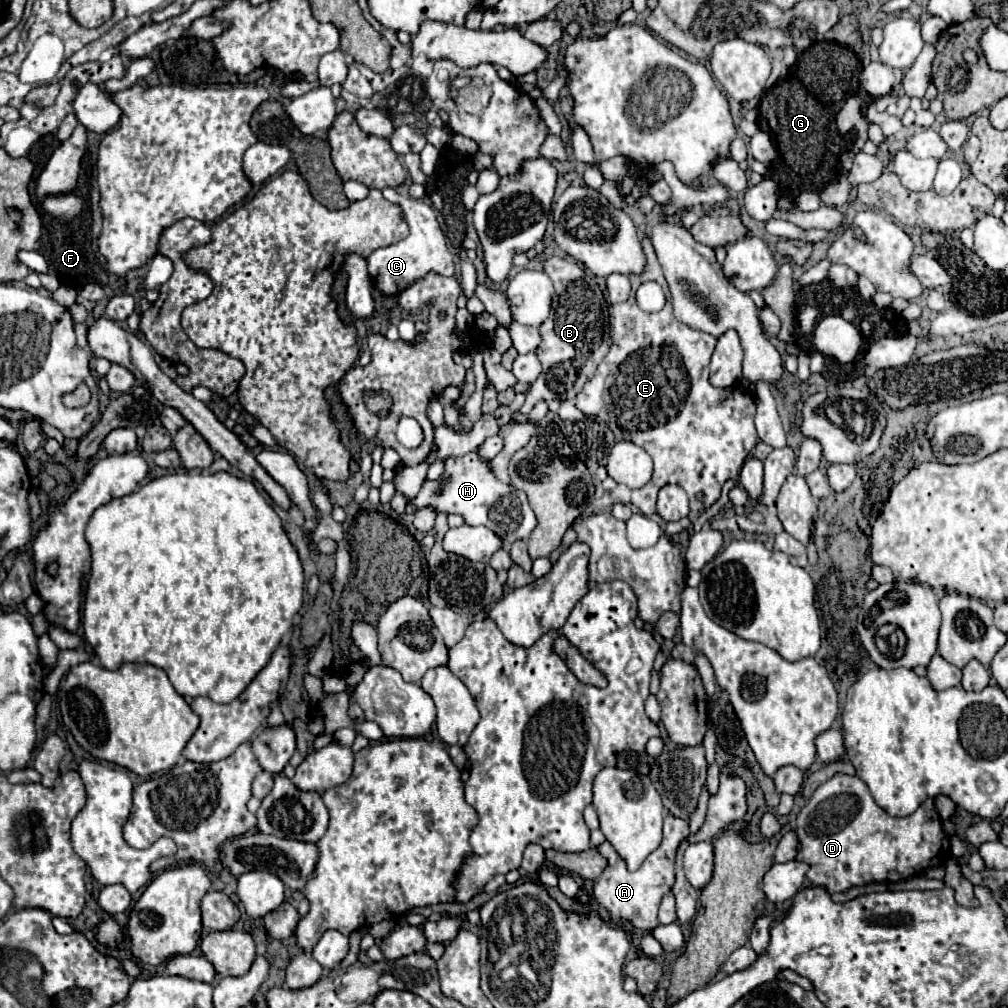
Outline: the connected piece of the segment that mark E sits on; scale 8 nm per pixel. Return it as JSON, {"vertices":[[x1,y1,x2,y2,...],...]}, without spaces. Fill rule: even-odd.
{"vertices":[[648,238,642,240,642,248,648,258,646,272,642,276,630,276,632,294,626,302,610,306,610,336,612,336,610,352,600,362,594,378,586,382,586,386,576,396,574,402,576,402,576,408,582,410,586,416,600,416,610,426,616,440,630,440,642,446,650,454,654,462,654,474,646,486,632,490,632,504,642,514,652,516,656,512,658,490,666,484,682,486,690,498,690,510,700,512,700,510,708,510,720,498,720,490,726,480,738,480,742,464,746,462,750,450,758,442,756,428,754,428,756,396,750,390,746,390,742,384,734,384,728,388,716,388,710,384,708,360,716,346,716,338,712,334,692,330,690,326,674,318,670,290,666,286,662,268,656,260,654,248,650,246],[646,280,658,282,666,294,666,306,660,312,650,314,640,310,636,304,634,292]]}

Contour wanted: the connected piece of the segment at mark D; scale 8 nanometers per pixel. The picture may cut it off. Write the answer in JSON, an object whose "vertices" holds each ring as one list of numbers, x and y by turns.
{"vertices":[[836,774,818,786,800,810,794,832,800,842,796,860,810,866,806,874,810,886,820,886,828,894,848,892,852,886,868,886,870,882,908,880,932,866,942,866,946,856,952,856,950,838,944,834,930,798,914,814,894,818,874,802,858,776,846,774]]}

